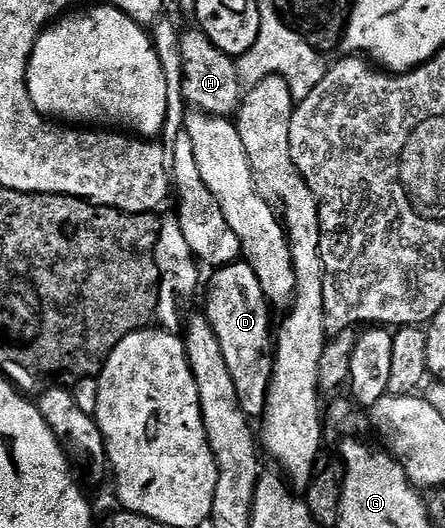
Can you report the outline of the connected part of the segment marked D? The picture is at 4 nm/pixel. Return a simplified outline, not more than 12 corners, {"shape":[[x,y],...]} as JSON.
{"shape":[[245,262],[213,269],[211,324],[244,414],[274,373],[272,305]]}

